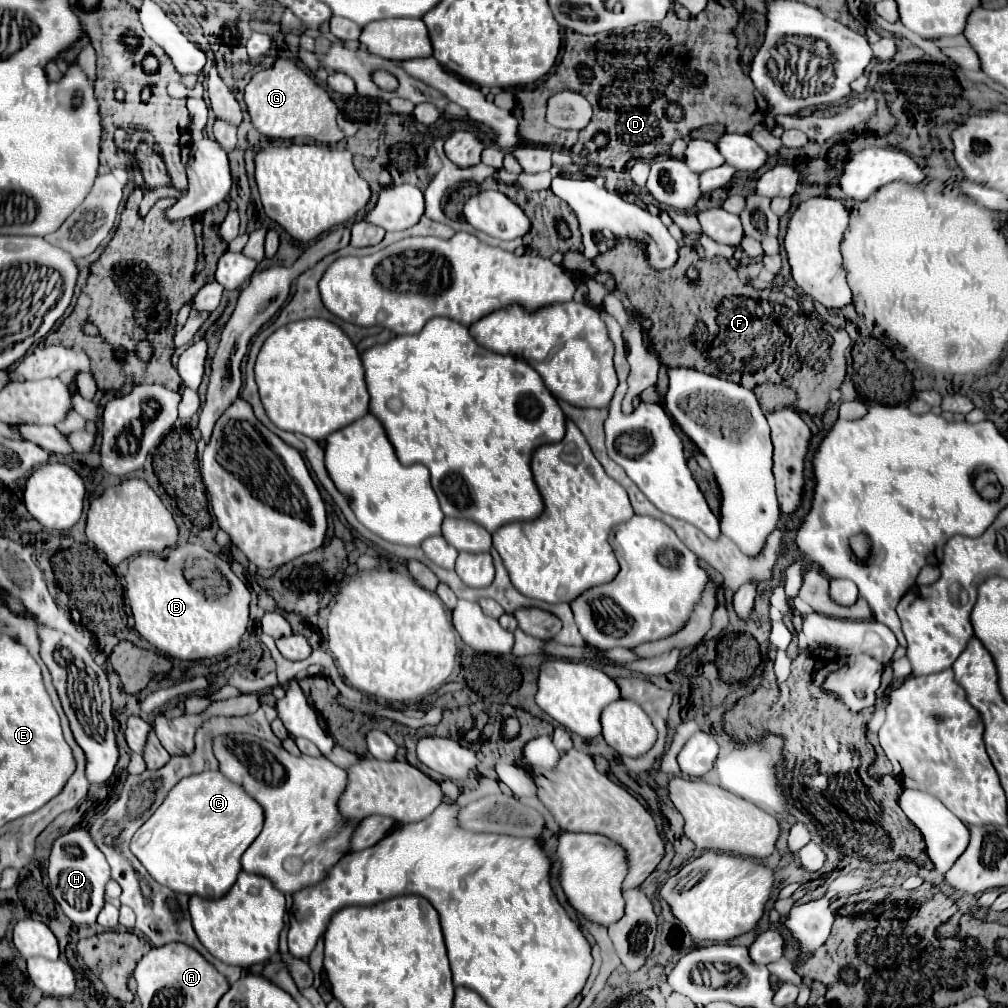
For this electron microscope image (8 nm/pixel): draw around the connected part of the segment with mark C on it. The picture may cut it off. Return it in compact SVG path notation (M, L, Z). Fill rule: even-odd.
M220 771L190 775L176 783L156 813L136 831L130 849L148 873L172 891L222 897L242 871L240 859L264 825L262 807Z

